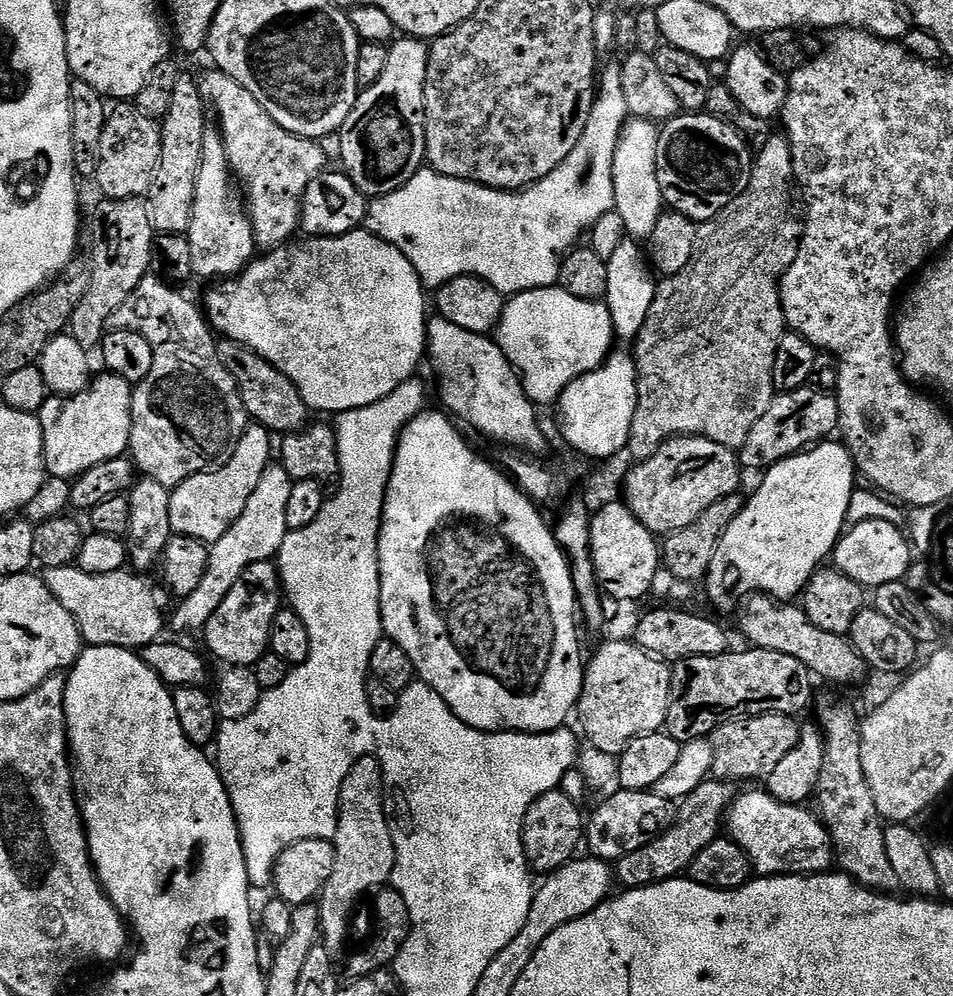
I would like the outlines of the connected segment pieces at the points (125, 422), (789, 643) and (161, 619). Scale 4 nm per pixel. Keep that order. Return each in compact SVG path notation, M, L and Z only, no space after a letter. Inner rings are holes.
M111 374L97 375L85 392L77 396L49 395L40 407L38 419L44 431L44 467L49 477L57 476L60 480L71 482L86 470L110 458L118 458L129 451L128 443L132 433L132 393L133 385Z
M753 594L743 601L740 616L740 632L753 648L774 650L778 654L790 654L798 658L802 666L812 671L813 677L829 680L832 684L860 684L864 680L866 665L853 648L848 636L830 634L818 630L810 618L806 618L803 607L795 603L775 600L773 596ZM744 608L744 613L743 612Z
M78 567L50 568L43 573L42 579L54 596L70 610L70 614L80 626L80 634L88 646L118 646L142 650L147 644L161 639L160 631L166 628L166 616L160 613L160 604L152 593L143 575L132 570L121 570L114 574L86 574Z

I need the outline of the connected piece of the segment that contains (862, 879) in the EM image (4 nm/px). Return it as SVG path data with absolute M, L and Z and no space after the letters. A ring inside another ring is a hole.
M824 696L818 704L819 700L815 705L815 719L824 733L826 759L822 762L822 778L818 778L814 796L817 801L820 799L818 812L832 839L835 863L839 871L852 877L863 888L881 894L895 893L900 883L886 854L886 821L878 814L874 790L866 778L866 770L862 770L861 717L856 717L855 710L836 696Z

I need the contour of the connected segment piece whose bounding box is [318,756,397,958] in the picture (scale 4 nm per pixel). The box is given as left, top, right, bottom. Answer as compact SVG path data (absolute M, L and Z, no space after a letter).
M363 756L342 784L340 821L334 843L336 873L324 887L318 907L323 947L334 958L340 958L345 955L344 942L348 938L348 922L356 900L370 888L381 889L397 871L396 840L392 837L390 808L386 803L386 777L375 756Z

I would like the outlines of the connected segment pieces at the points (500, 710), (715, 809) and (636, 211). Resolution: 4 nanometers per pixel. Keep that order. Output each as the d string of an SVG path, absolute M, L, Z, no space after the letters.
M425 410L412 417L396 444L396 457L392 463L392 474L384 499L384 518L380 526L380 623L383 635L398 642L398 646L410 654L417 677L431 686L442 702L450 706L454 715L471 728L483 732L553 732L555 728L565 727L569 723L568 715L577 711L584 685L586 656L580 653L580 636L576 633L578 605L572 581L572 565L560 549L555 531L536 509L539 508L537 501L527 496L507 471L499 472L490 461L483 460L468 445L467 438L455 428L457 425L453 417L440 412Z
M709 778L698 786L683 800L676 809L676 821L654 842L642 846L642 850L634 850L634 854L626 854L621 860L615 861L614 876L624 883L625 889L645 888L651 884L660 884L664 880L675 880L683 877L689 866L721 835L726 824L728 809L736 799L738 792L726 780Z
M629 119L624 135L614 158L614 198L618 214L622 214L622 222L626 222L628 236L644 242L650 234L654 234L654 226L658 226L658 218L665 211L662 190L658 186L658 138L660 128L653 121Z

